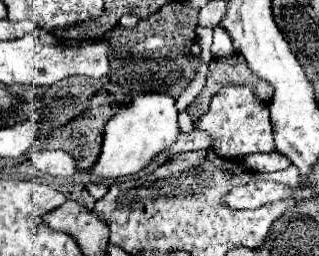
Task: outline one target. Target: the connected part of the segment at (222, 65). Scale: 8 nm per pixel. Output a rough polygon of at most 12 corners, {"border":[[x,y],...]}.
{"border":[[238,52],[210,60],[208,82],[192,102],[192,120],[206,114],[226,84],[250,84],[262,100],[272,86],[248,68]]}

